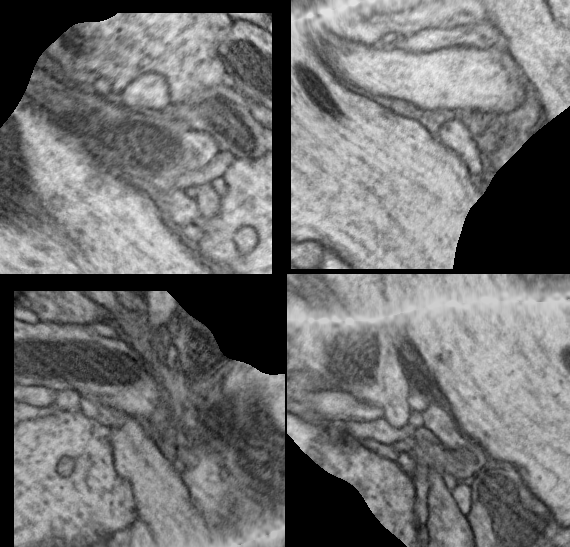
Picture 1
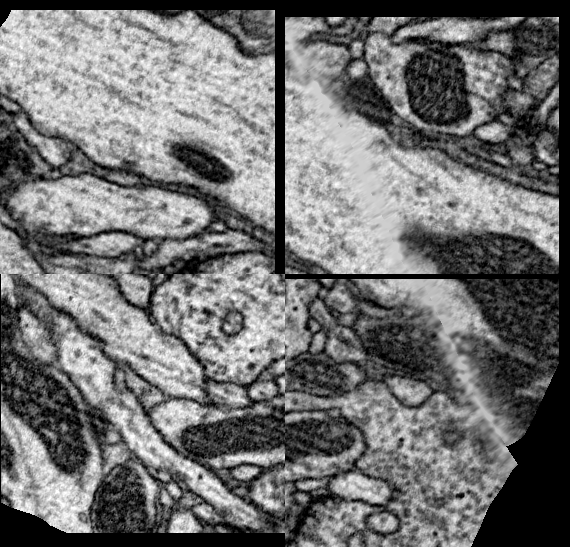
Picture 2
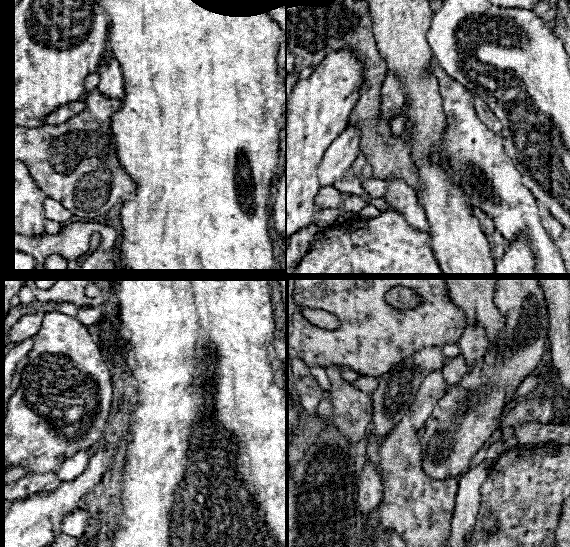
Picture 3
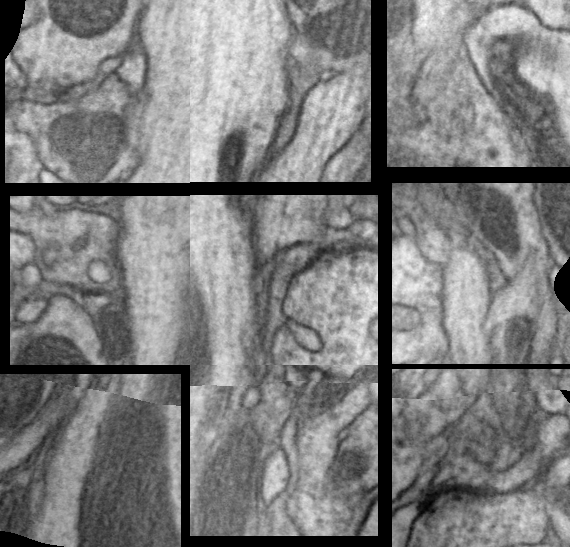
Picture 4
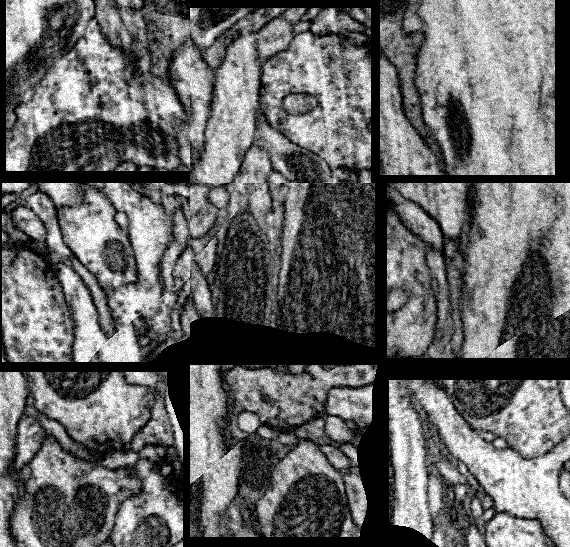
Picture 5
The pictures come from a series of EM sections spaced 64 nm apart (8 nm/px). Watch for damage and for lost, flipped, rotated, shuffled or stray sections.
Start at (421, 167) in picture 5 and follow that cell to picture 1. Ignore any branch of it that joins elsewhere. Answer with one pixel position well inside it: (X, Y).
(461, 79)

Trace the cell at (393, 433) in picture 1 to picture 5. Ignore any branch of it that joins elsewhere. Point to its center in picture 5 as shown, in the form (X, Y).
(338, 459)

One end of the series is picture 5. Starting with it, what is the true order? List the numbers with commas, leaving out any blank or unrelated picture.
5, 4, 3, 2, 1

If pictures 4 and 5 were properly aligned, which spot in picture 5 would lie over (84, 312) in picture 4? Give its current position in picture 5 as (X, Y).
(285, 447)

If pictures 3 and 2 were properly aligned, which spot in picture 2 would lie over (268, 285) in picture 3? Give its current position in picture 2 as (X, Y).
(263, 224)

